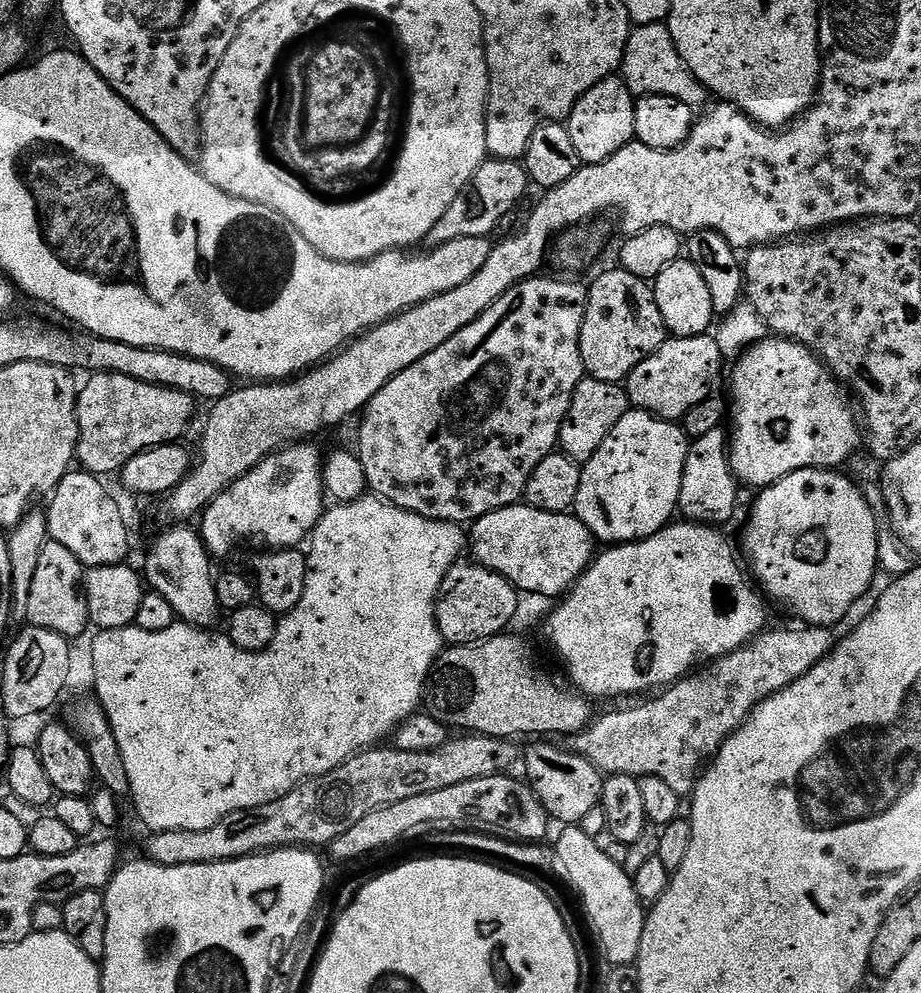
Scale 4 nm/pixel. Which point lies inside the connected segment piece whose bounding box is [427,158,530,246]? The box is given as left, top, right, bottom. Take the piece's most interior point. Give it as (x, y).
(495, 191)

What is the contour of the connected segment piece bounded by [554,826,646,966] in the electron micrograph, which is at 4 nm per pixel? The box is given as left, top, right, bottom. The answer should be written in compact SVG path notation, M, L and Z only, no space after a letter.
M564 826L559 830L554 871L573 893L580 892L584 899L582 912L599 955L601 952L612 966L635 965L640 959L646 906L634 890L632 877L624 872L624 865L619 859L607 856L600 849L599 842L584 826Z

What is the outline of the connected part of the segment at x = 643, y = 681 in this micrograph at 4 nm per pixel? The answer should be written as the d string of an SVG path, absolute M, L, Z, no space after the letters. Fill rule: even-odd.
M673 522L668 527L658 530L645 540L635 540L629 544L614 544L597 551L592 564L581 574L579 580L572 585L570 591L563 597L562 602L548 616L544 624L544 632L552 643L558 659L564 663L567 683L575 691L585 697L596 700L612 700L615 696L636 696L639 692L651 693L653 690L671 686L678 680L684 679L693 670L707 665L713 660L722 658L734 650L738 650L749 640L753 640L765 631L768 620L768 608L765 597L759 587L750 579L745 565L738 559L738 552L732 549L732 544L723 536L721 529L707 524L693 524L691 522Z

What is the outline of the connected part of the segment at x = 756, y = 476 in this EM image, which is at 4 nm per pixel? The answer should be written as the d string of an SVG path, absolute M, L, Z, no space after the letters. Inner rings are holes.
M765 338L743 353L734 367L730 372L733 397L728 461L741 485L763 490L786 474L803 468L836 470L857 455L862 428L854 404L848 401L849 393L806 345Z

